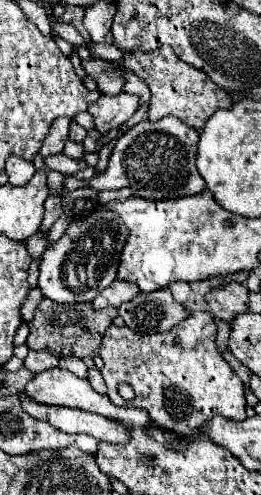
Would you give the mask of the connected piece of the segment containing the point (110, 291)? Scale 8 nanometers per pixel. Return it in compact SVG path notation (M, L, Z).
M113 282L109 288L105 288L95 300L93 300L93 308L101 310L105 306L121 306L123 302L129 302L131 298L135 298L139 292L137 288L133 288L133 284L121 284L121 282Z

